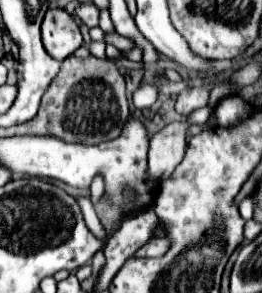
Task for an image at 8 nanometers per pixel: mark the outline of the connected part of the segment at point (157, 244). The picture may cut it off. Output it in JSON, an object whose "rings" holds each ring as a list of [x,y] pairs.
{"rings":[[[152,237],[144,247],[140,247],[134,257],[160,257],[166,251],[166,241],[164,237]]]}

